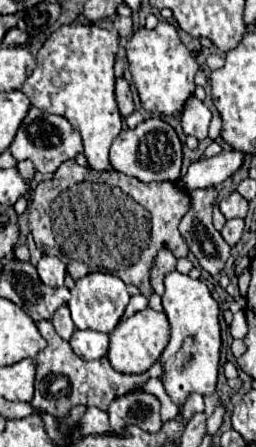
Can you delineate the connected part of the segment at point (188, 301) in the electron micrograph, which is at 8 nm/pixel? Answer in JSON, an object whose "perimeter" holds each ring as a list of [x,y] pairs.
{"perimeter":[[[177,270],[165,276],[163,308],[171,326],[171,340],[161,354],[163,386],[175,404],[183,404],[191,392],[213,394],[217,384],[217,366],[221,350],[219,306],[201,280],[193,280]]]}

